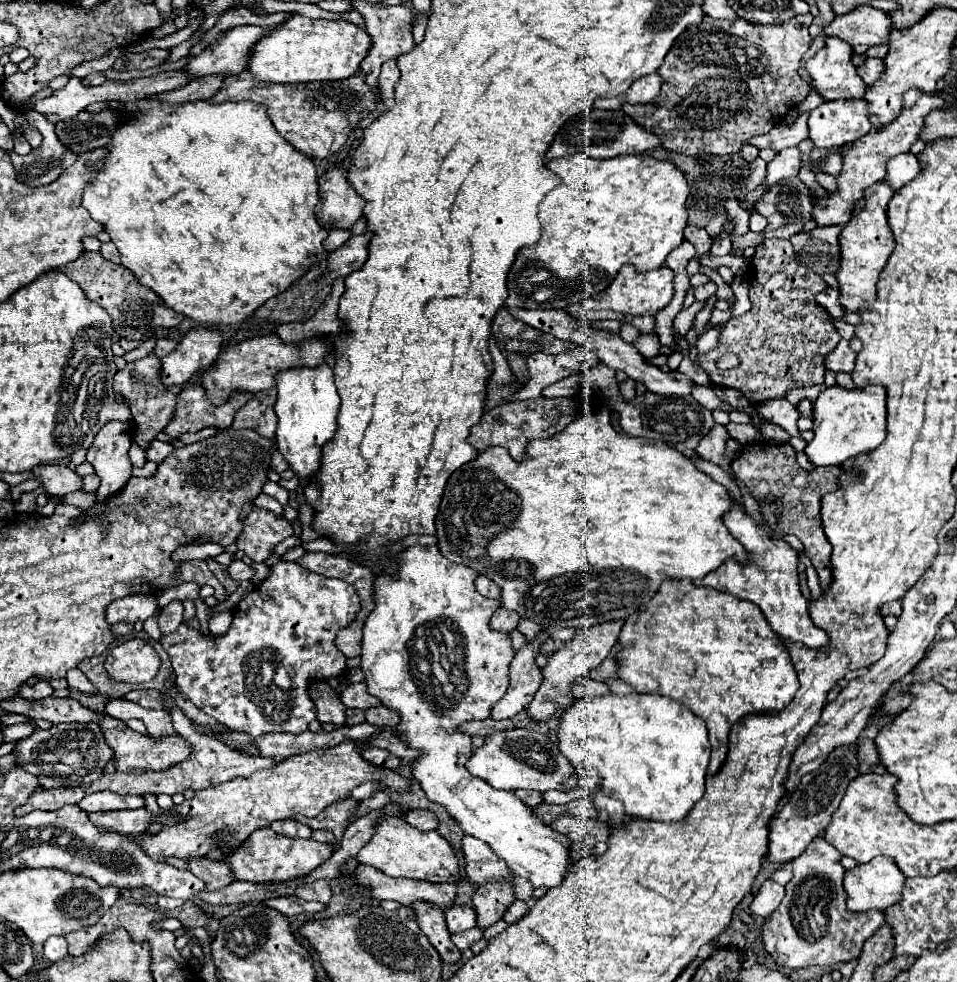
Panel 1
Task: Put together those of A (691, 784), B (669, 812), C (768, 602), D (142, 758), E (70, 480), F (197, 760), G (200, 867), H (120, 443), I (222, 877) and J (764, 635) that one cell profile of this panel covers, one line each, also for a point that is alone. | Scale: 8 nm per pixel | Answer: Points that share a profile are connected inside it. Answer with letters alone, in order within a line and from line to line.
A B
C
D
E
F
G I
H
J

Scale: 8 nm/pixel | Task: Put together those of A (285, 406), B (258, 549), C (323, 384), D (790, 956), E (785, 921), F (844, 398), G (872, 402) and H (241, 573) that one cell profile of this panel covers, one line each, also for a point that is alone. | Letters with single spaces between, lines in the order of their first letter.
A C
B
D E
F G
H

